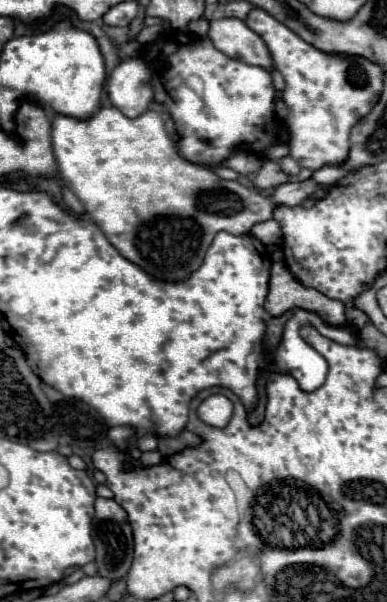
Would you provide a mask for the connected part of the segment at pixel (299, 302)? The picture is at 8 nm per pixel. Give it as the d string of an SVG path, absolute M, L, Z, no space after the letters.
M284 262L272 264L272 276L270 276L270 292L264 304L266 312L272 316L280 316L286 310L292 308L306 308L306 310L318 310L326 322L334 326L346 324L346 304L340 300L332 300L324 296L322 292L314 288L306 288Z

